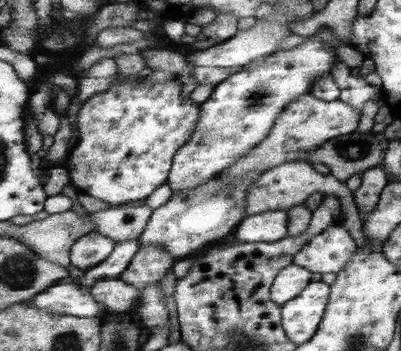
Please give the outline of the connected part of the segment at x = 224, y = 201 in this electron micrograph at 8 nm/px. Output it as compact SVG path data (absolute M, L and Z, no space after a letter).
M312 94L295 98L275 120L269 136L237 164L225 168L211 182L189 193L173 194L163 206L153 210L146 232L139 238L141 249L158 246L175 261L185 260L219 242L236 231L248 217L247 192L265 173L283 163L305 160L305 157L335 137L355 133L361 126L361 111L341 99L327 102Z

